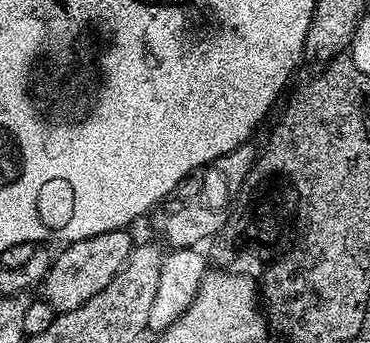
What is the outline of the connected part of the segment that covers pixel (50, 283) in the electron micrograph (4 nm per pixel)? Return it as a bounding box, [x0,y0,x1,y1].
[44,229,132,313]

